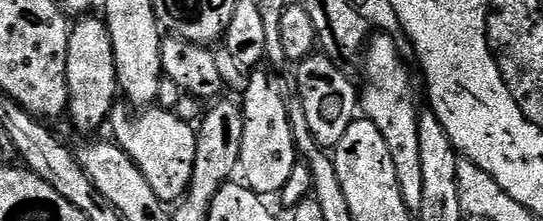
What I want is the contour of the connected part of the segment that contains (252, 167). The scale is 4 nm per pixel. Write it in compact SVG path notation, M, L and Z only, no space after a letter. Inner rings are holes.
M254 69L249 72L247 89L241 100L244 117L244 145L240 145L240 175L245 186L257 195L277 196L288 185L288 177L300 162L298 146L292 133L290 105L286 87L274 71Z

